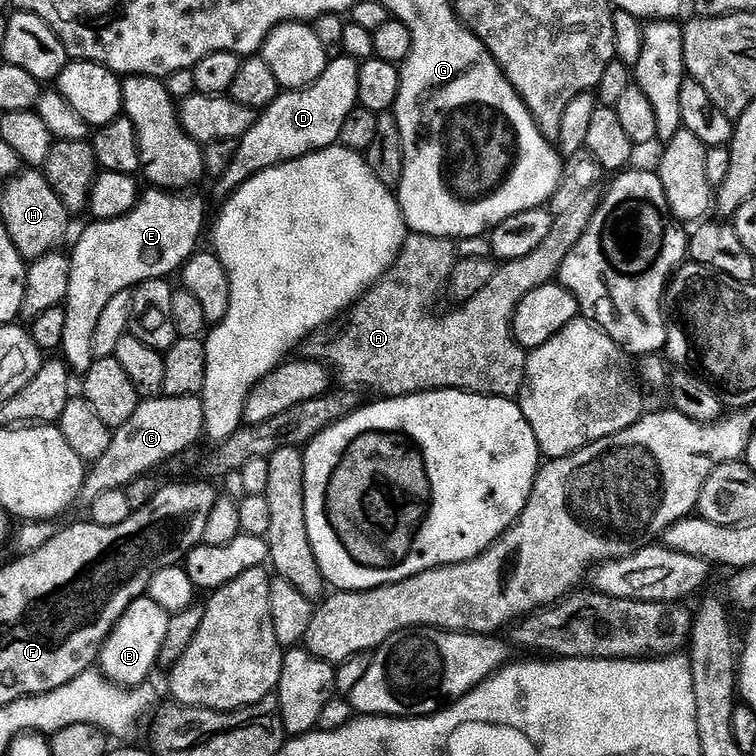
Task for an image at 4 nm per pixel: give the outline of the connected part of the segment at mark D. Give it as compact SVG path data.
M343 54L337 56L337 60L336 57L329 59L328 69L311 86L281 91L278 99L257 115L254 126L250 126L250 130L246 130L246 134L240 137L235 145L232 162L222 177L223 183L232 184L231 186L242 185L262 170L297 160L303 156L310 156L313 152L322 151L323 148L333 147L339 141L342 126L346 126L346 118L350 118L350 114L360 103L358 80L361 61Z

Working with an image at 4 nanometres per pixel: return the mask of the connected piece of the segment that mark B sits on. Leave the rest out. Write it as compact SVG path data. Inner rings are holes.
M147 598L135 600L105 640L98 657L99 671L124 689L138 688L146 683L157 671L160 655L165 655L169 619L170 613L158 606L158 602Z

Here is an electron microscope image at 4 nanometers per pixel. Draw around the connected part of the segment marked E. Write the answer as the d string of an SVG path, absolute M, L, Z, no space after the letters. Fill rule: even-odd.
M157 186L149 189L149 192L148 189L141 191L140 201L120 218L89 223L76 250L70 254L72 269L62 356L73 369L92 367L92 343L98 320L114 294L132 292L148 280L162 280L171 277L171 272L179 273L201 247L200 235L208 220L203 198Z

